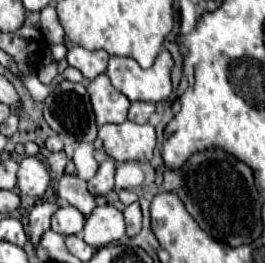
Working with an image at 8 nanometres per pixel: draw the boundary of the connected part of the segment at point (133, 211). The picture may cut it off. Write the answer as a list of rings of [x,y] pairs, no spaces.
[[[139,201],[125,207],[125,223],[127,223],[127,235],[137,235],[141,231],[141,207]]]

